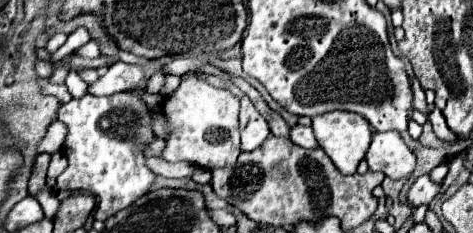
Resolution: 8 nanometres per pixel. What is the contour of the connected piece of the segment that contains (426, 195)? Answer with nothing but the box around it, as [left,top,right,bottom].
[408,174,442,208]

